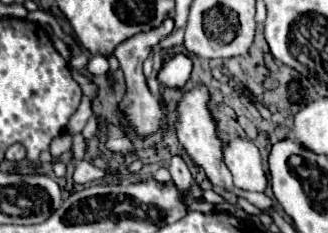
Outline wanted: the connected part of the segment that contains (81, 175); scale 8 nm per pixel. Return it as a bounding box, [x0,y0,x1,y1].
[73,160,105,183]

